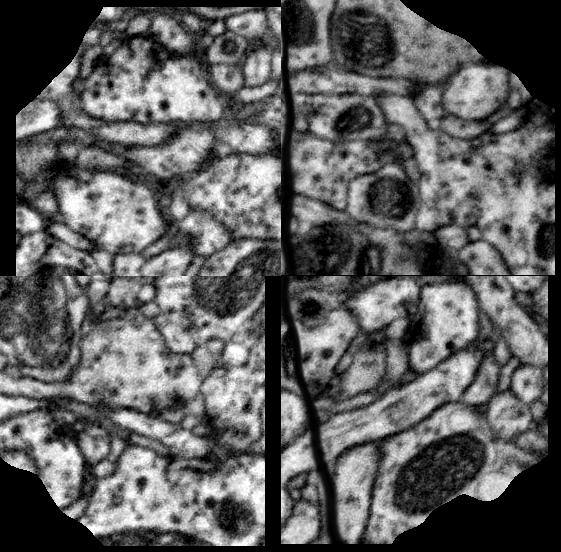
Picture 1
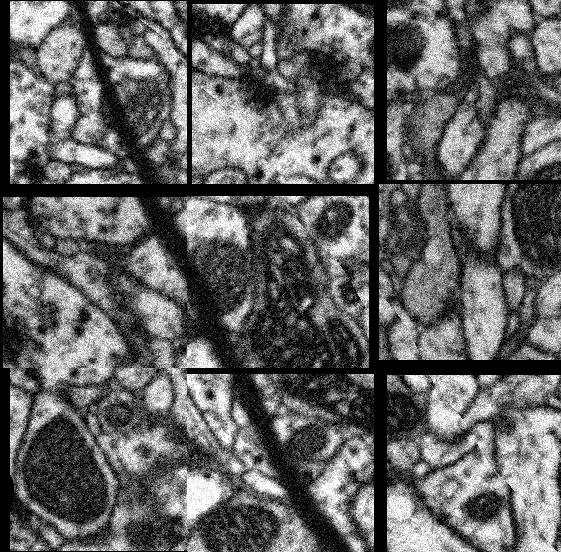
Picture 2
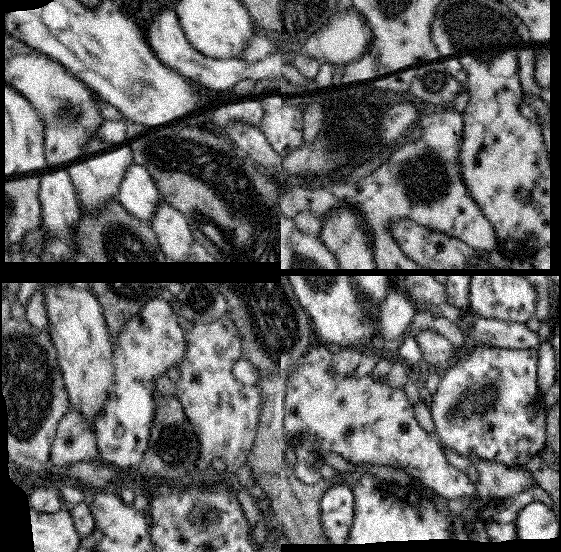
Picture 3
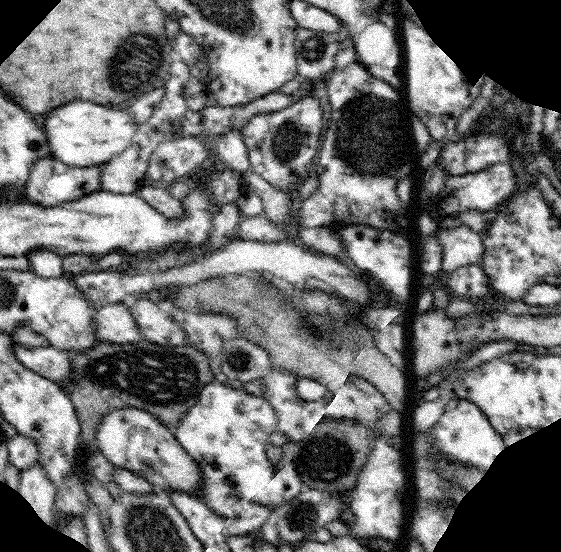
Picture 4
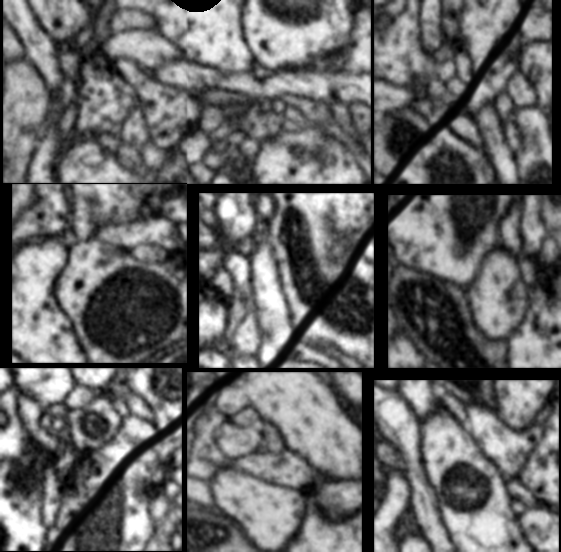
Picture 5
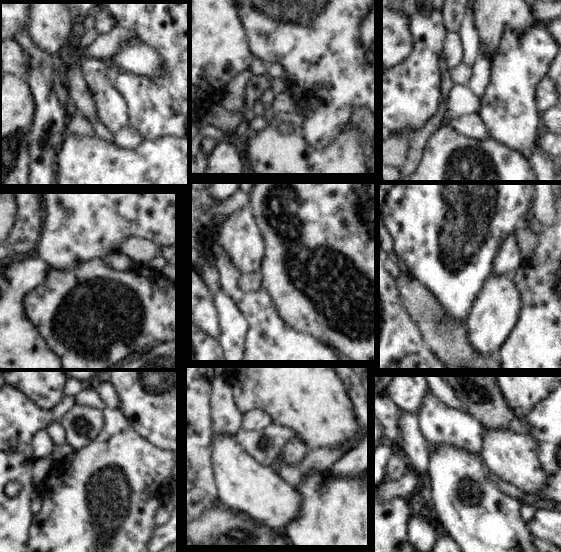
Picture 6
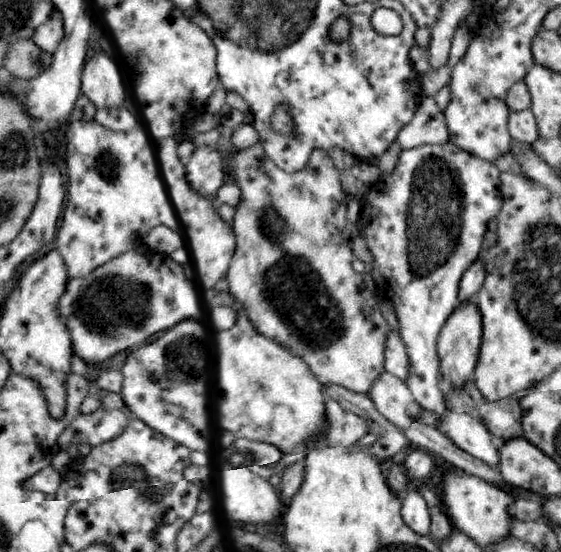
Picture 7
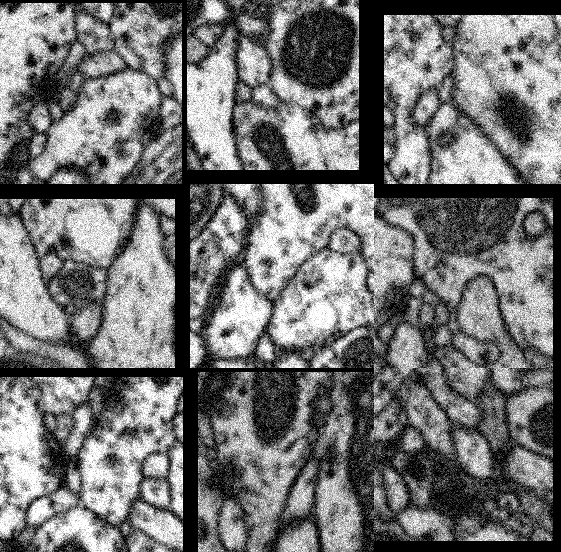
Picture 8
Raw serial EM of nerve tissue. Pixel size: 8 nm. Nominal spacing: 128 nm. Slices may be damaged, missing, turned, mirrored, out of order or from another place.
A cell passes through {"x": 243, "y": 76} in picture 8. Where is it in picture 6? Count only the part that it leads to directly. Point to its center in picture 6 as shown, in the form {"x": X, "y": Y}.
{"x": 111, "y": 108}

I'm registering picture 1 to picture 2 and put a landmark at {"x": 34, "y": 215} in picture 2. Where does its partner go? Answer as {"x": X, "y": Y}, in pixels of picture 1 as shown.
{"x": 46, "y": 169}

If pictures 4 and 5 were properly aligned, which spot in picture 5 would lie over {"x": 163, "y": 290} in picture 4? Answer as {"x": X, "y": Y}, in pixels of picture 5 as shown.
{"x": 362, "y": 360}

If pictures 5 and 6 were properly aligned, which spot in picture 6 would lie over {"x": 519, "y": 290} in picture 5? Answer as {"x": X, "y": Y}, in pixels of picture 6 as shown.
{"x": 519, "y": 287}

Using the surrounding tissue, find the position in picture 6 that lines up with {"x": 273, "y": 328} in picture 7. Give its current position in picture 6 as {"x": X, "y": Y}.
{"x": 307, "y": 313}

